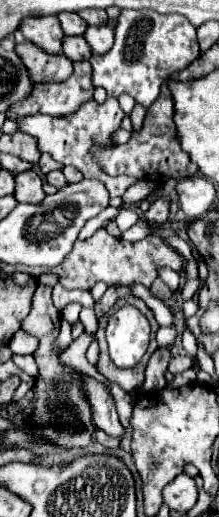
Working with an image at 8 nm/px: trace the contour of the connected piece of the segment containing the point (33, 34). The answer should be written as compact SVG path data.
M44 16L44 18L26 18L20 24L20 30L24 34L26 40L34 42L36 46L40 46L42 50L50 52L50 54L58 54L62 52L62 26L58 22L56 16Z

